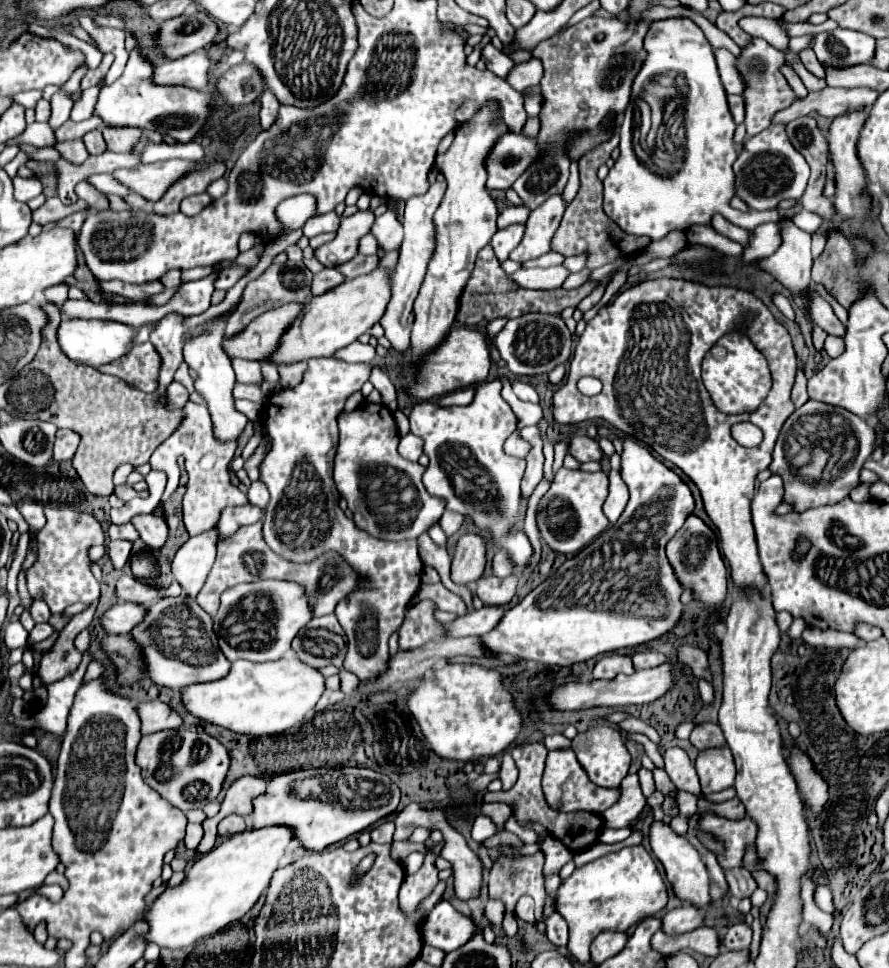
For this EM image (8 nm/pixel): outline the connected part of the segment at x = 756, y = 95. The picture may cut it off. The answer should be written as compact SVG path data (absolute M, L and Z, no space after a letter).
M750 39L750 45L746 45L746 49L742 49L740 55L736 57L736 69L746 85L742 97L746 105L744 125L746 125L748 135L756 135L764 131L770 125L770 119L778 109L788 107L790 103L796 101L792 99L792 89L780 71L782 65L784 65L784 53L774 49L764 39Z

